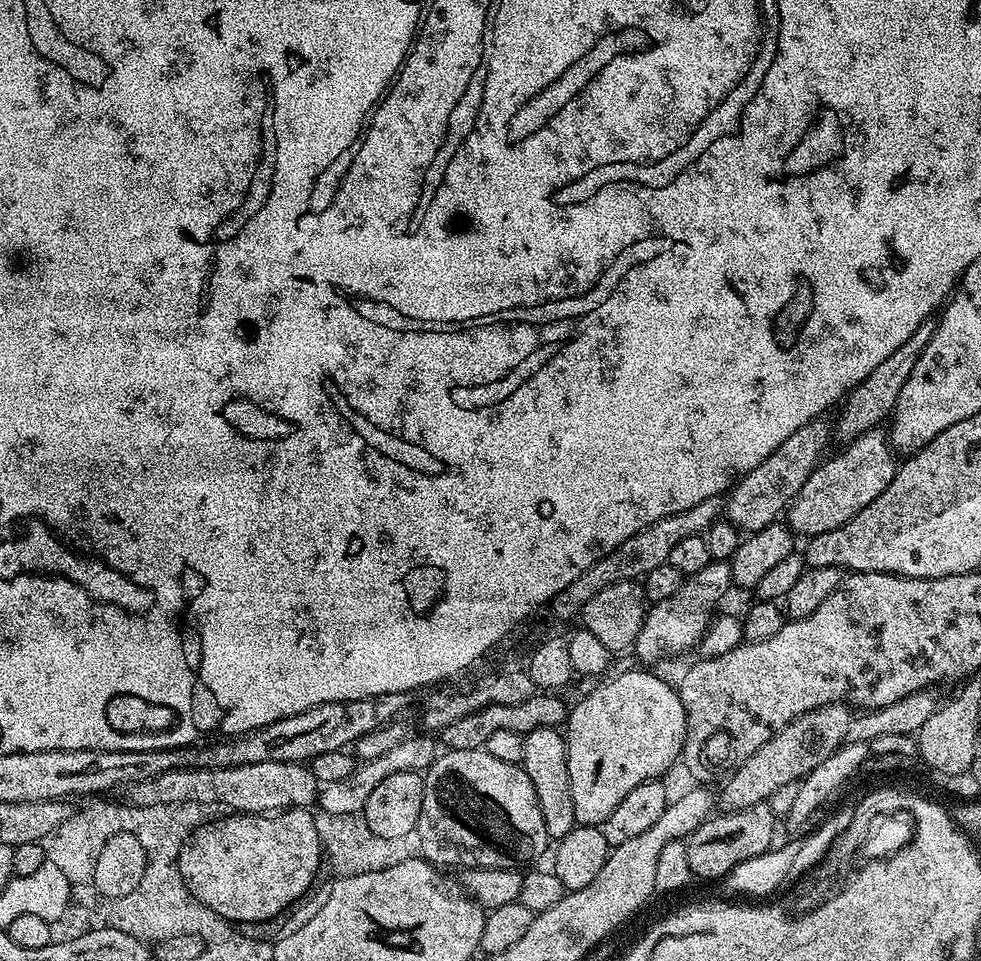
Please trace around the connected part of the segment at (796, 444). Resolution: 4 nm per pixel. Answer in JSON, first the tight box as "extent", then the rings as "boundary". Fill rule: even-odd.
{"extent":[726,418,833,534],"boundary":[[[821,418],[806,422],[806,426],[794,430],[794,434],[790,434],[790,438],[786,438],[786,442],[782,442],[782,446],[778,446],[770,458],[766,458],[766,462],[754,466],[754,470],[737,479],[726,496],[726,519],[729,523],[747,534],[762,530],[781,519],[782,513],[802,490],[806,478],[810,478],[816,465],[821,463],[825,455],[823,452],[828,448],[828,439],[833,439],[833,425],[826,421]]]}

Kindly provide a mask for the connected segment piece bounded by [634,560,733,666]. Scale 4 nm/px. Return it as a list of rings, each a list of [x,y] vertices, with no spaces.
[[[714,560],[706,566],[706,570],[698,570],[698,574],[687,577],[684,585],[671,598],[665,598],[663,602],[653,604],[645,611],[644,625],[634,645],[635,659],[644,663],[641,665],[656,666],[652,664],[667,656],[676,656],[691,648],[693,651],[717,615],[716,603],[720,596],[726,595],[728,588],[732,587],[732,566],[723,560]]]

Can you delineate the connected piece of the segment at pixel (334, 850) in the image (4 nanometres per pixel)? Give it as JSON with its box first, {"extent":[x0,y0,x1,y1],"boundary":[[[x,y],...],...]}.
{"extent":[316,812,422,877],"boundary":[[[320,812],[316,816],[316,829],[326,864],[336,871],[337,877],[354,874],[370,874],[374,870],[386,870],[398,866],[398,862],[413,859],[422,850],[422,842],[415,838],[382,838],[370,830],[370,826],[359,815],[339,816]]]}

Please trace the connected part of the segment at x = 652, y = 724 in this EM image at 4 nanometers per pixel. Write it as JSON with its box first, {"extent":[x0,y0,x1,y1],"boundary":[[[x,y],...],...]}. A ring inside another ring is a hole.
{"extent":[566,670,686,826],"boundary":[[[633,670],[631,672],[627,672],[626,674],[622,674],[621,676],[614,676],[608,679],[605,679],[603,682],[605,684],[600,684],[596,689],[593,690],[589,696],[584,696],[580,701],[575,705],[574,703],[571,705],[570,711],[568,713],[568,718],[566,721],[566,739],[568,741],[568,765],[570,766],[570,794],[574,794],[574,818],[576,819],[577,825],[580,826],[600,826],[603,825],[604,820],[606,818],[610,818],[610,814],[612,811],[618,807],[618,802],[622,802],[622,798],[626,798],[626,794],[630,794],[630,790],[634,790],[634,786],[642,786],[642,782],[650,782],[651,780],[659,780],[665,774],[664,771],[667,770],[668,767],[671,766],[672,763],[679,761],[681,759],[682,753],[684,751],[684,739],[686,738],[686,714],[684,713],[684,707],[682,706],[682,702],[680,701],[679,691],[675,687],[672,688],[667,684],[666,681],[663,680],[660,676],[655,676],[655,671],[652,670],[640,670],[644,672],[639,672],[639,670]]]}

